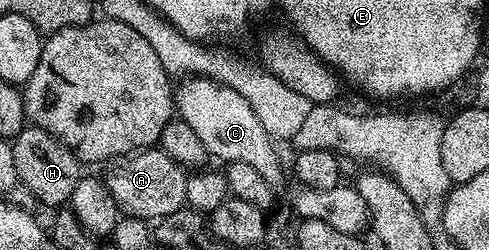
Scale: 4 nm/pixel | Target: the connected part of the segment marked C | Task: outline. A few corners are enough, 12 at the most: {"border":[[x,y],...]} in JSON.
{"border":[[187,77],[175,111],[212,160],[253,165],[279,185],[276,144],[253,105]]}

